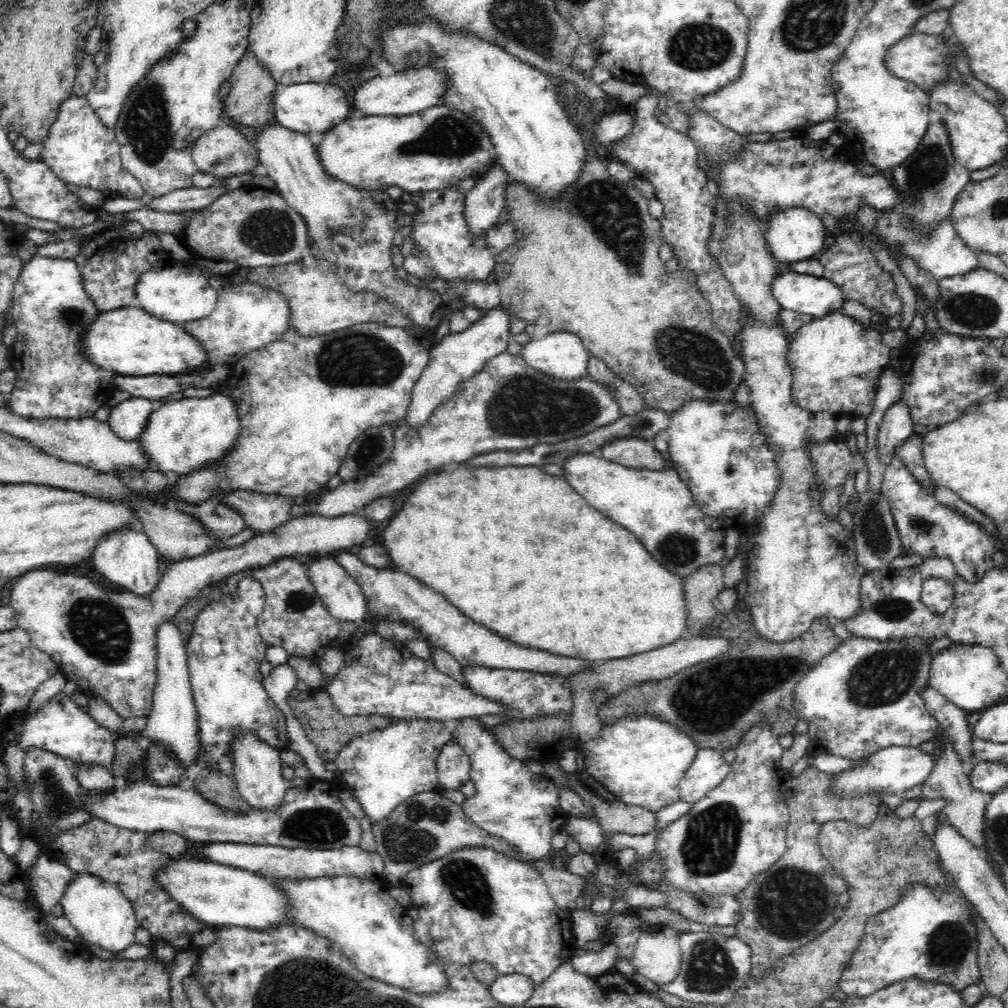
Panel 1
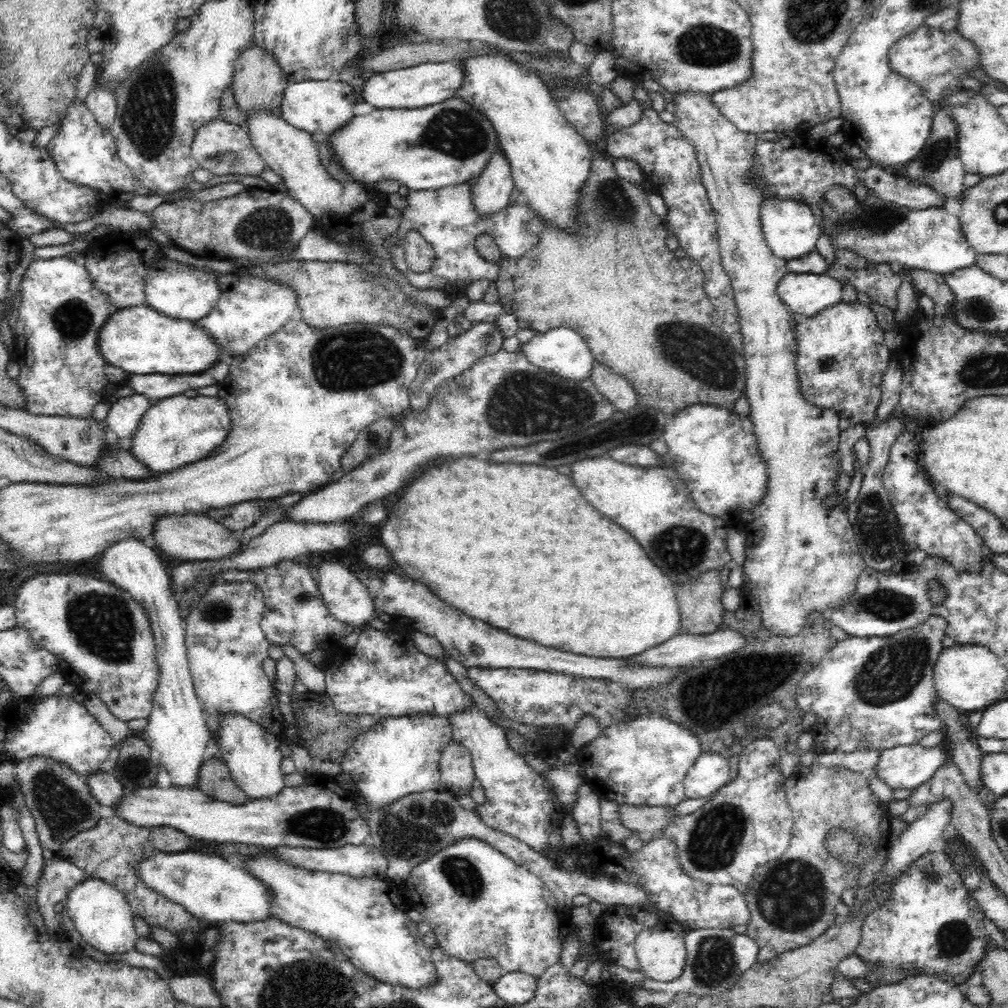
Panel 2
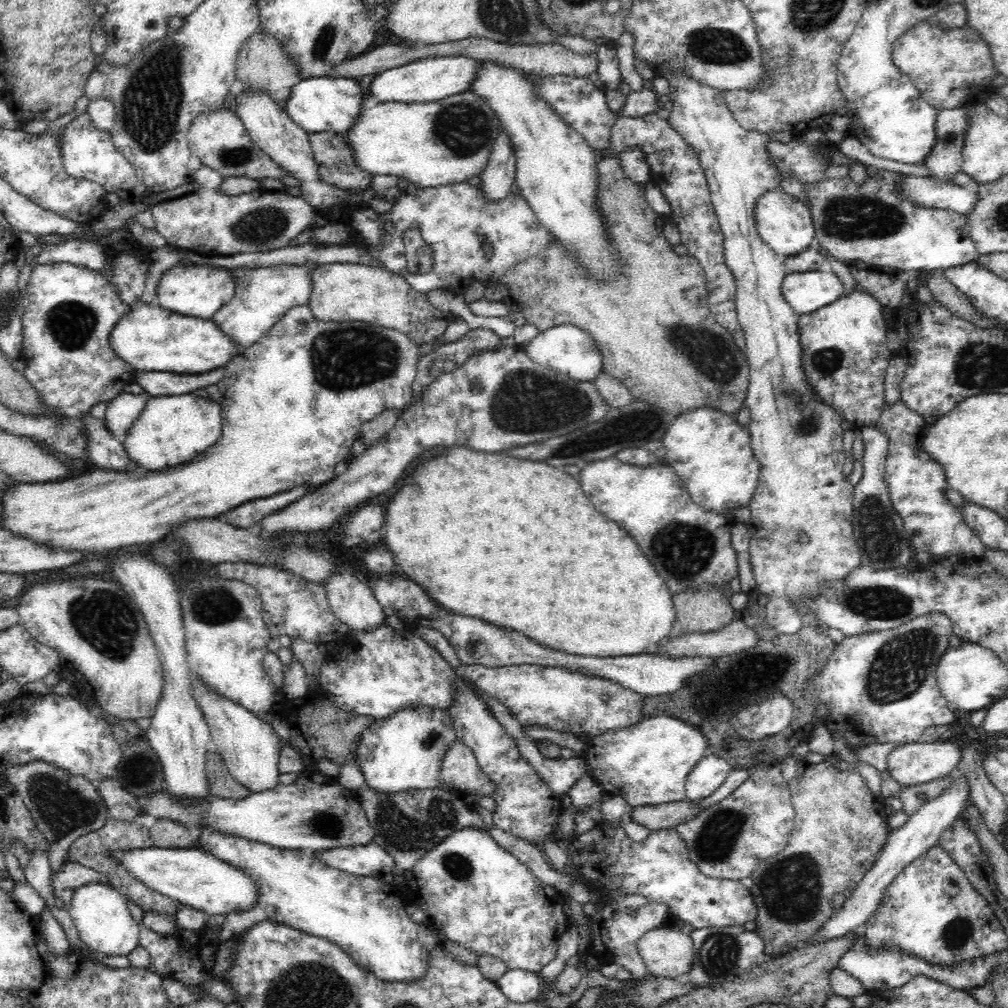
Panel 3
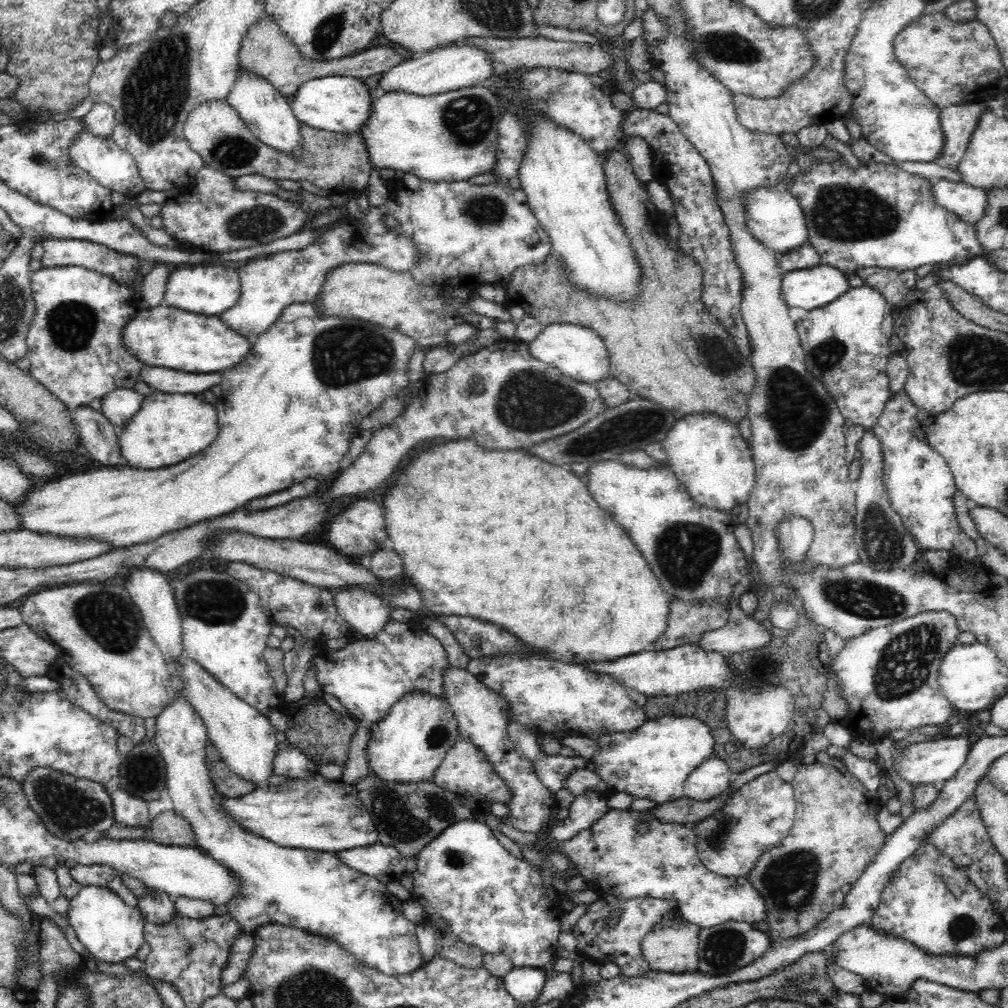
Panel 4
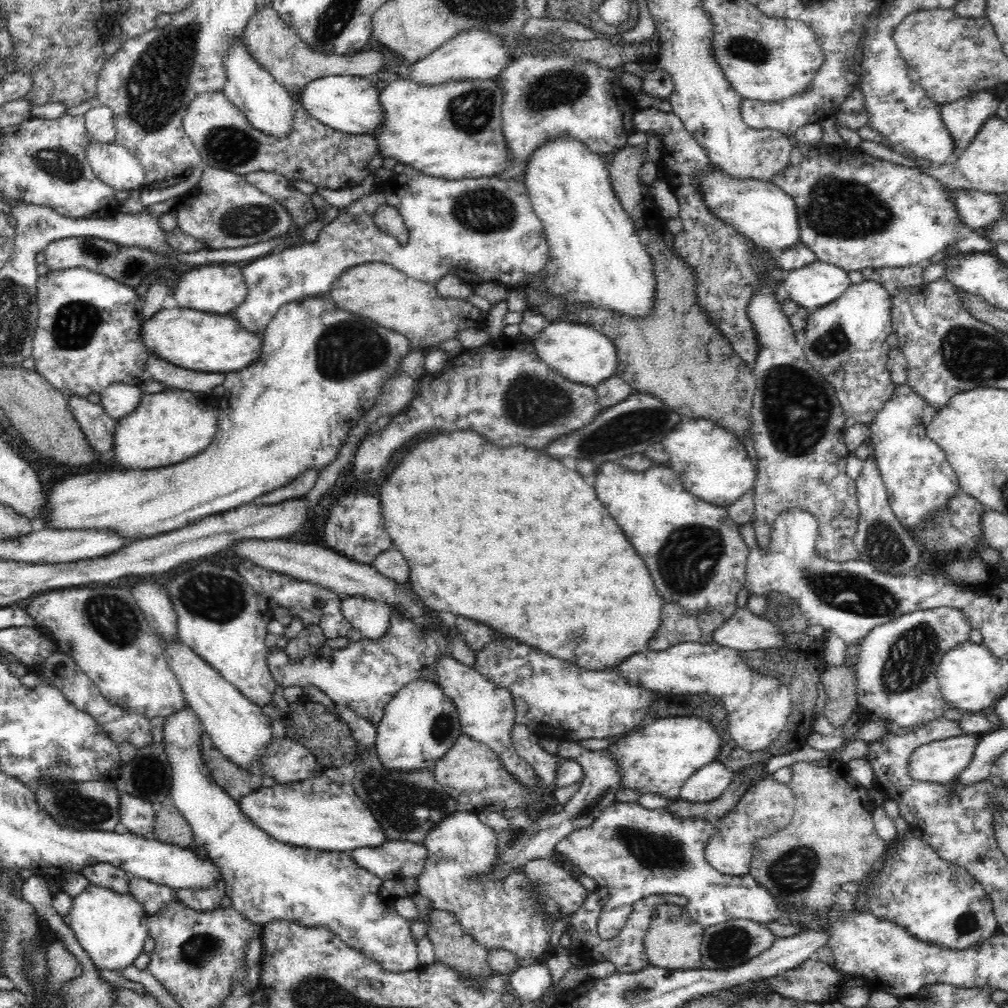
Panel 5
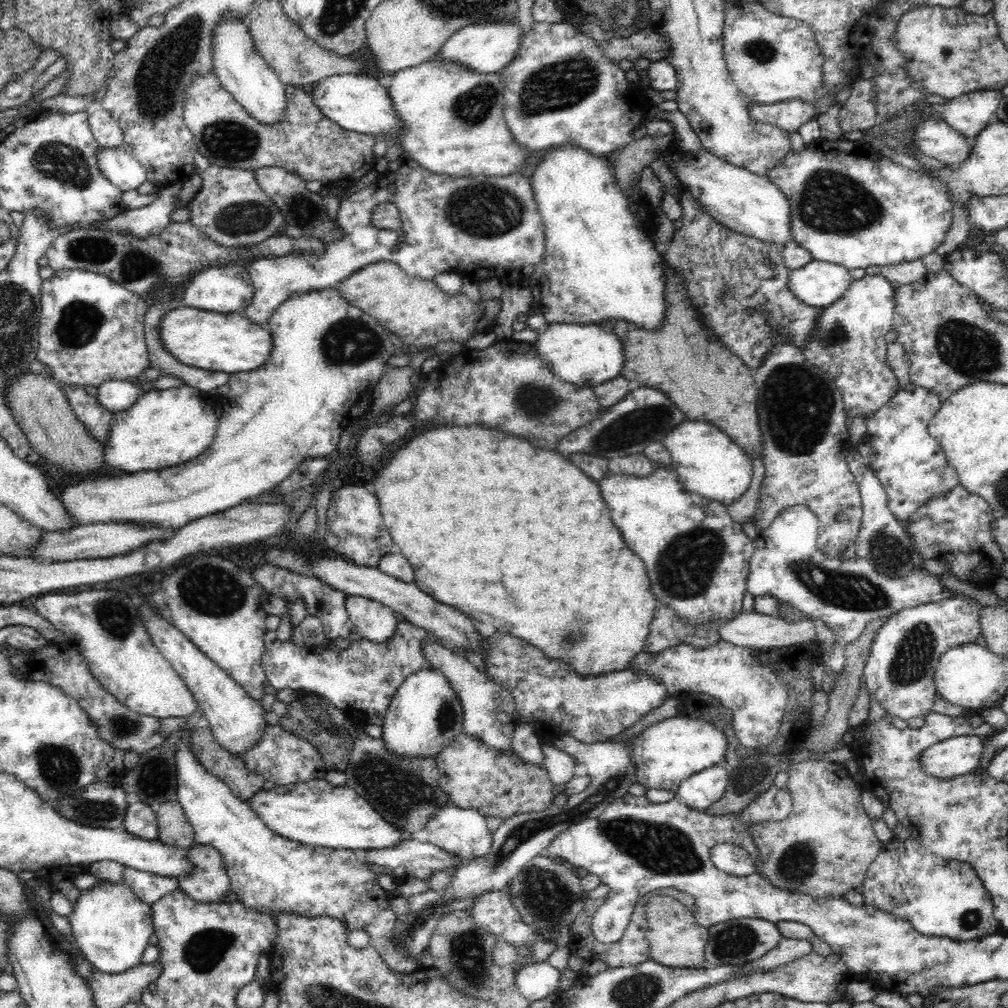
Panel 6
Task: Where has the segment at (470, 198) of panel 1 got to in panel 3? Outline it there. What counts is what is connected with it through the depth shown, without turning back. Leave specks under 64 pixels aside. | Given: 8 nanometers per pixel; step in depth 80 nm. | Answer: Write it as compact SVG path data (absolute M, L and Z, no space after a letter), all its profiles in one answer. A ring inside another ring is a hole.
M500 128L488 164L479 174L481 182L478 187L483 192L483 197L490 202L504 200L515 182L516 165L515 152L509 136Z

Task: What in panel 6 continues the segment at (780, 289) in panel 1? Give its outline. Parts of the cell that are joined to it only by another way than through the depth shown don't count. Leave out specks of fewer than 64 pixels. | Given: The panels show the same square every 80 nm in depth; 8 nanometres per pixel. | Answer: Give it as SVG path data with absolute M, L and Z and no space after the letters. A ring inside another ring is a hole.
M812 260L790 271L787 287L796 298L812 307L829 307L842 298L853 281L848 269L839 264Z

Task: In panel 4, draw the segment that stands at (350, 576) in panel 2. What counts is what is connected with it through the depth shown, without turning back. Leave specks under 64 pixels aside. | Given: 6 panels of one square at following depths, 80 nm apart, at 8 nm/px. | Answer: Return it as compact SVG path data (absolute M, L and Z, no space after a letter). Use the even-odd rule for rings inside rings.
M360 586L332 590L339 618L349 624L353 632L370 636L391 620L390 609L383 599Z

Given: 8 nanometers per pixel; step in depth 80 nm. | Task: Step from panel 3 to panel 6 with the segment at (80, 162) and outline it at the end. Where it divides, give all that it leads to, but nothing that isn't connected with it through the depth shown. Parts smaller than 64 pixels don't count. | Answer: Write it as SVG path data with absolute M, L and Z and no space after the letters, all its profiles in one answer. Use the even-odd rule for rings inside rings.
M100 147L96 162L101 173L122 191L136 190L147 180L146 168L122 147Z

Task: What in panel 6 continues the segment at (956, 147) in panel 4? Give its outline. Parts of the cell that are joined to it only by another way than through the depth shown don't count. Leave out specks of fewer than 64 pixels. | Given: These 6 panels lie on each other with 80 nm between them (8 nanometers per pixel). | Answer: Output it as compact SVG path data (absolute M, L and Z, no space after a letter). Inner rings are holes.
M974 90L947 101L941 108L942 120L958 134L975 138L998 111L1003 94L1000 90Z

